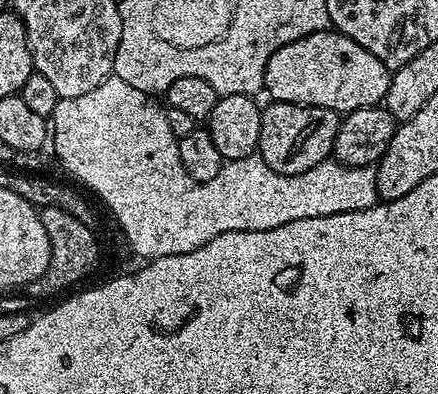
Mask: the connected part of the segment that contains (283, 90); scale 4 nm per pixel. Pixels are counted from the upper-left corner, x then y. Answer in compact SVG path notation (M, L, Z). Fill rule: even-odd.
M329 30L298 38L282 46L282 50L274 50L270 62L266 62L263 91L269 92L273 101L322 106L347 114L377 107L388 92L389 79L390 69L370 50L358 46L349 36Z

